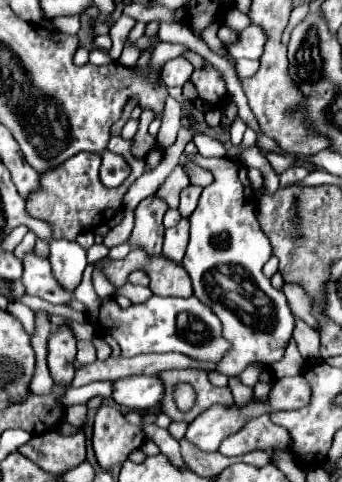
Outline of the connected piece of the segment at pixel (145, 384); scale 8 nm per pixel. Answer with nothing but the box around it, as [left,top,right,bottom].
[113,375,165,411]

